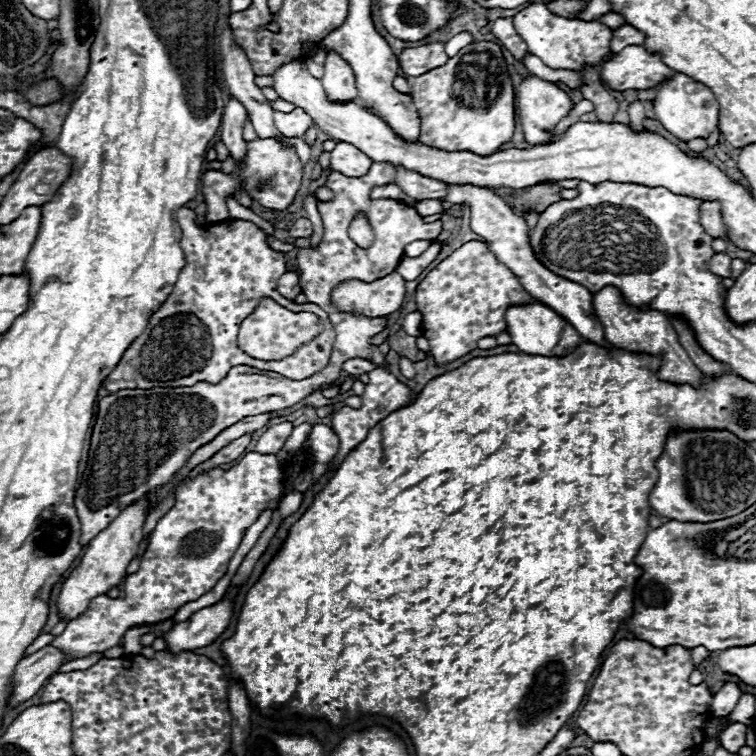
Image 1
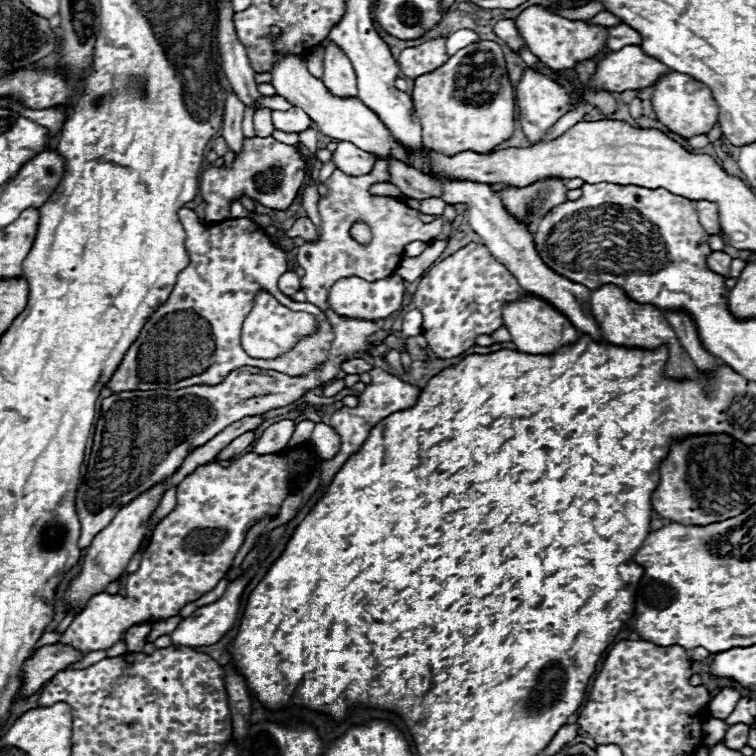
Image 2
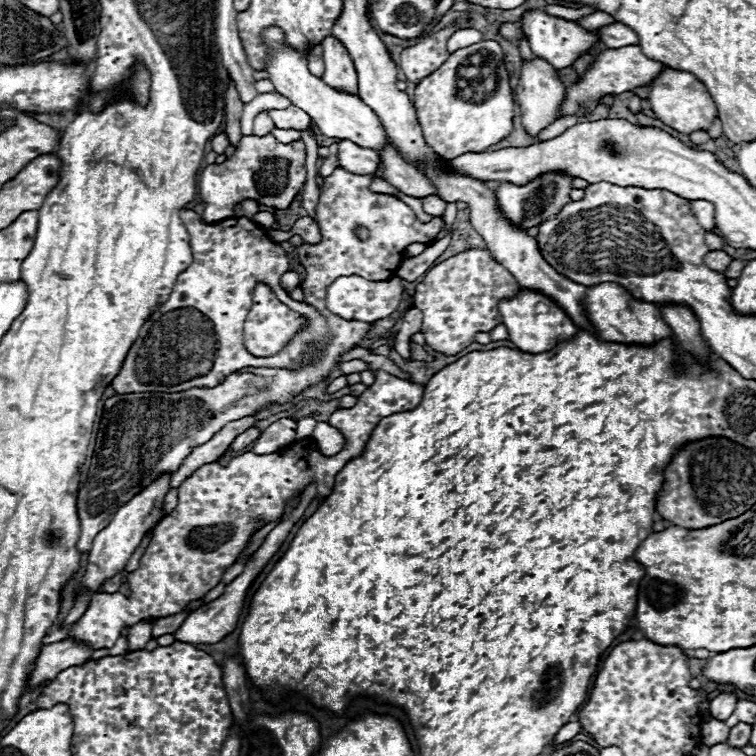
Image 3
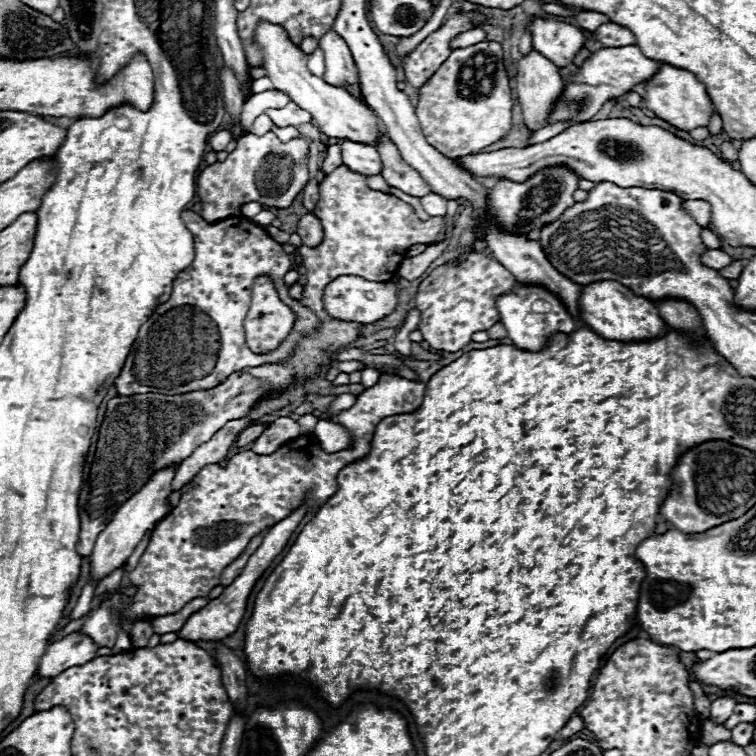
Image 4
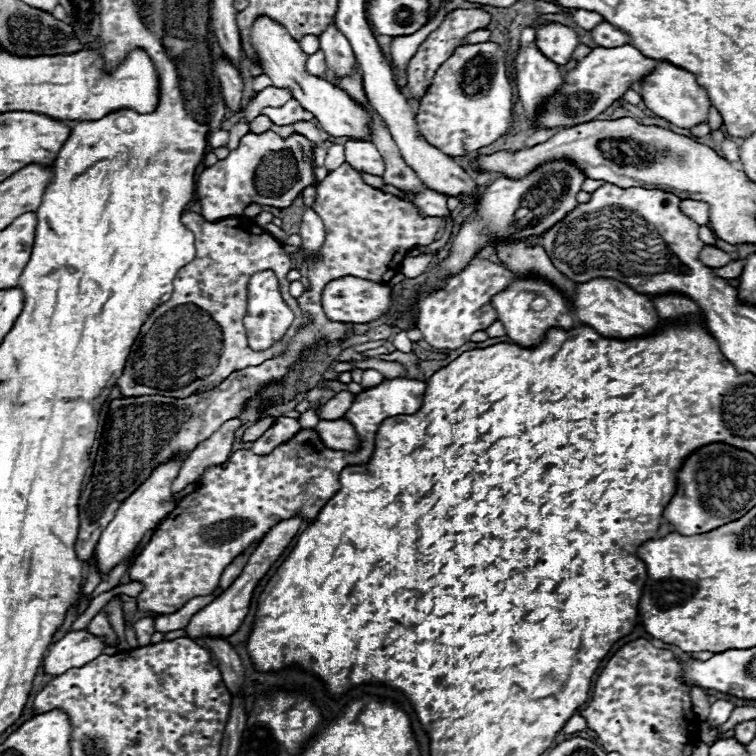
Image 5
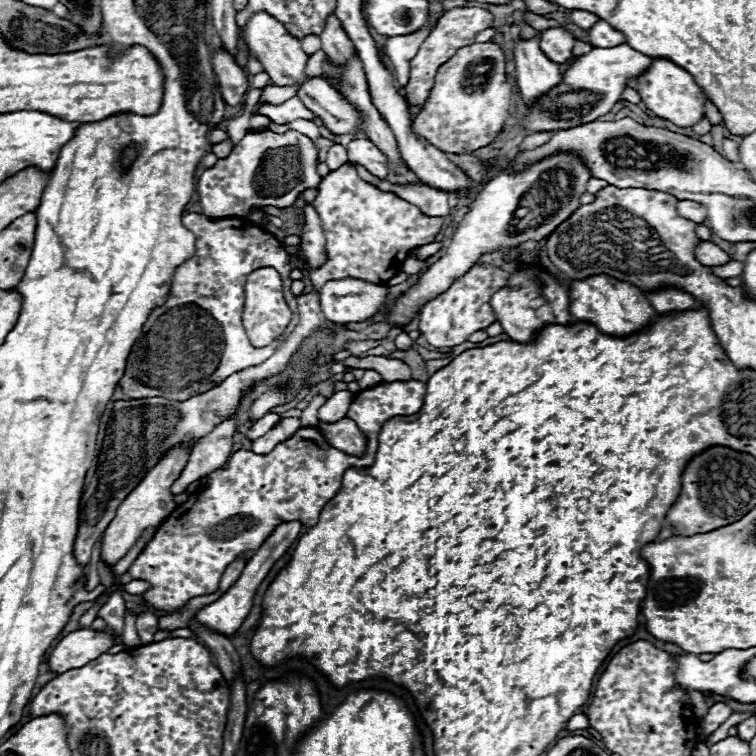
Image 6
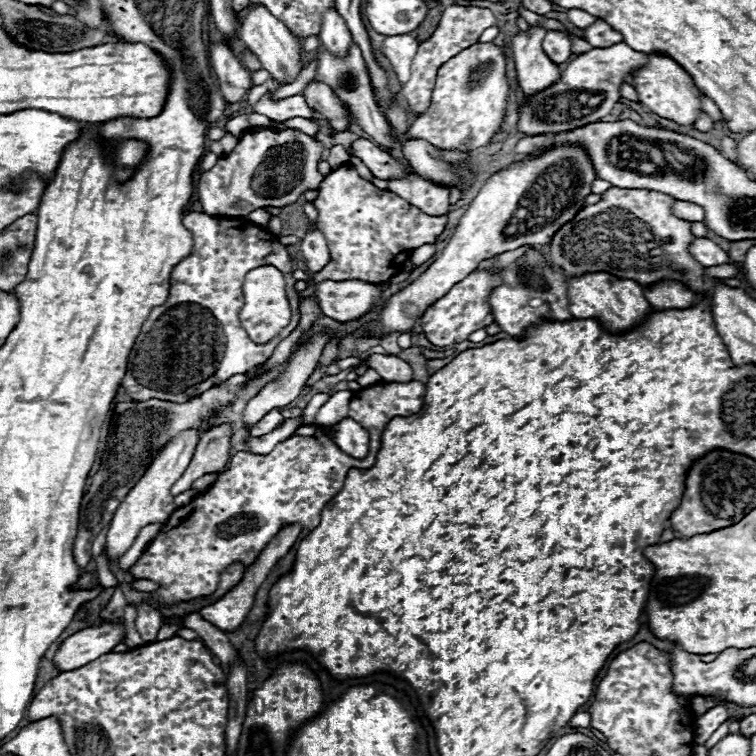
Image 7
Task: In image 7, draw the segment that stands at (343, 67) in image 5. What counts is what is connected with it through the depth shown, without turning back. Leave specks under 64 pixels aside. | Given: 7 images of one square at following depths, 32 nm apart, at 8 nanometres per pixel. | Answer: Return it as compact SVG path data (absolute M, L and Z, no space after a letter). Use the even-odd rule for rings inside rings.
M336 6L324 12L322 16L322 32L320 32L322 44L336 56L344 56L350 46L350 32L346 28L346 22L336 12Z

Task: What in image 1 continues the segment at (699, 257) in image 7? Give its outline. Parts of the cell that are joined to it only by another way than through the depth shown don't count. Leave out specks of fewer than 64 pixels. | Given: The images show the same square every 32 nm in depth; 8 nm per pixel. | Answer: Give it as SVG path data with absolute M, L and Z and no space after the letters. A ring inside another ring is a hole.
M714 254L714 256L710 258L708 268L710 268L714 274L722 276L722 278L730 278L730 262L732 262L732 258L730 258L728 254Z

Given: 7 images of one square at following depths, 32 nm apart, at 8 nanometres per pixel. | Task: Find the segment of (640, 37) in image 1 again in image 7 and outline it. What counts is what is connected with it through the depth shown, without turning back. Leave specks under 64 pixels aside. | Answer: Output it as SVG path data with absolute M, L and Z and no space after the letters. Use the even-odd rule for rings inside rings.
M596 18L590 28L584 28L584 40L594 48L604 48L622 42L622 34L616 32L612 26L608 26L602 18Z

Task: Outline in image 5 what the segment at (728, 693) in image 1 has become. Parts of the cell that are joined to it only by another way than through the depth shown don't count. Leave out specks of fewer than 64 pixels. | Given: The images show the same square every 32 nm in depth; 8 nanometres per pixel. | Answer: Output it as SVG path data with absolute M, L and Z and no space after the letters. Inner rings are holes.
M716 700L716 702L712 704L712 708L710 708L710 714L708 714L706 722L708 722L712 728L718 728L720 724L724 724L724 722L730 718L732 710L734 710L732 702L728 702L728 700Z

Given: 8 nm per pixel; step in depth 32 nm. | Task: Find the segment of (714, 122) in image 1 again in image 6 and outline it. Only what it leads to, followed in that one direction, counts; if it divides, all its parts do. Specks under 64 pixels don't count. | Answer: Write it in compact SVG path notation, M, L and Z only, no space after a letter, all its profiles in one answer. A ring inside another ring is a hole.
M652 58L652 66L644 70L636 78L636 82L638 82L638 94L642 104L648 110L652 110L656 116L666 118L676 126L694 126L704 116L706 96L702 88L694 82L694 78L684 68L678 68L672 60Z

